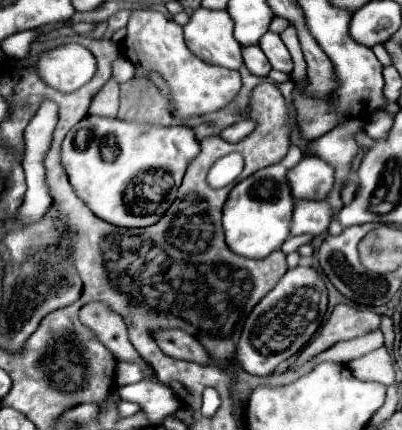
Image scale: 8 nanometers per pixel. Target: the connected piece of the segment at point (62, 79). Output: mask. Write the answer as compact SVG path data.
M65 44L41 54L37 70L51 88L73 92L77 90L77 84L87 84L93 78L95 56L79 44Z

